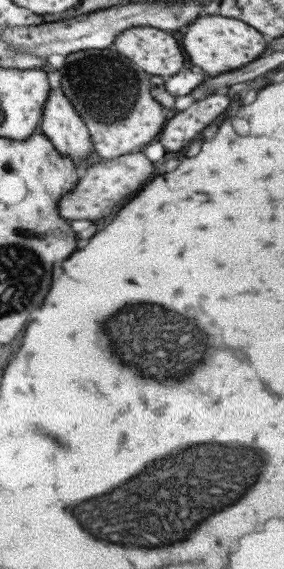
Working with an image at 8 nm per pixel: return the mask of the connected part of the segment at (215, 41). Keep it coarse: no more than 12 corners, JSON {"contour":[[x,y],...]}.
{"contour":[[244,21],[190,24],[190,62],[218,76],[258,58],[266,40]]}

